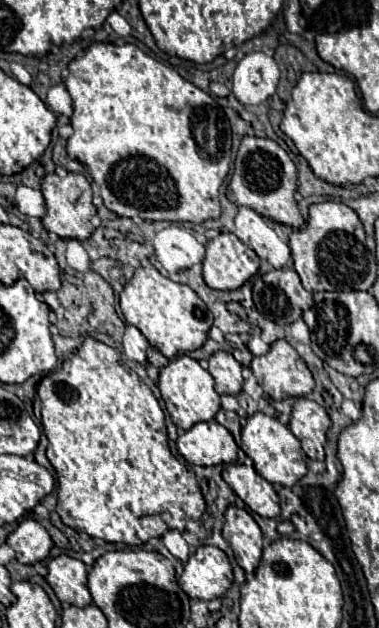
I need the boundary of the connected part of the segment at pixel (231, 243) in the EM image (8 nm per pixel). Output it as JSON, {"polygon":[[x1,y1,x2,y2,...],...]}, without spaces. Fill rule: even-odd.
{"polygon":[[220,233,206,243,204,281,212,289,238,289,256,271,260,259,234,233]]}

